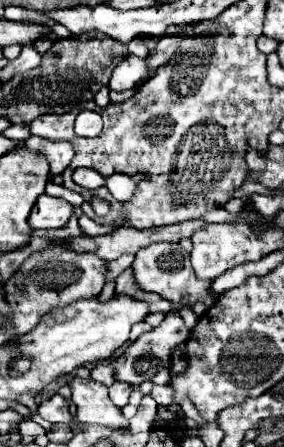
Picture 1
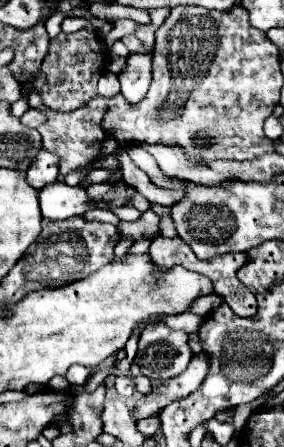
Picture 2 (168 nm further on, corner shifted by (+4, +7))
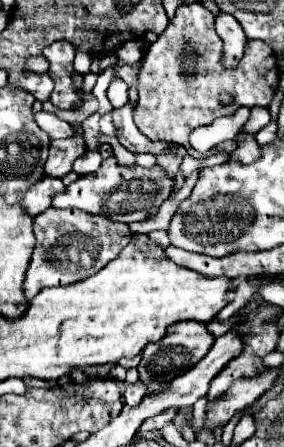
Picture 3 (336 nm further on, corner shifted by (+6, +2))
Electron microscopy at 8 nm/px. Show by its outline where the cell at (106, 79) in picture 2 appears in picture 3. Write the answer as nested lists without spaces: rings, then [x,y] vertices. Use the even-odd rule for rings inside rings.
[[[115,79],[107,89],[107,97],[109,97],[113,109],[123,107],[127,103],[127,85],[121,79]]]

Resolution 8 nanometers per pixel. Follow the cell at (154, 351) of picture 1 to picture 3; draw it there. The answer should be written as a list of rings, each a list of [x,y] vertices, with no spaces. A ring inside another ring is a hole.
[[[183,321],[181,325],[171,325],[169,333],[159,343],[147,345],[143,349],[143,359],[141,359],[139,367],[137,367],[139,375],[141,375],[141,381],[149,383],[151,379],[157,379],[157,377],[167,379],[169,375],[171,377],[181,375],[183,371],[187,371],[193,365],[197,365],[197,361],[201,361],[201,357],[205,357],[205,353],[209,353],[209,349],[213,347],[213,341],[215,341],[215,337],[207,329],[205,323]]]

